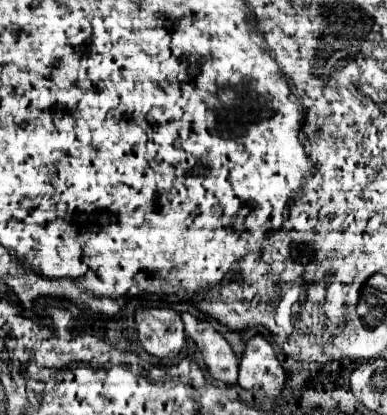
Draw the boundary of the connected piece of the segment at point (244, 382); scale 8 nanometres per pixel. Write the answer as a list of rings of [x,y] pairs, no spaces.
[[[262,335],[246,343],[244,357],[240,359],[238,385],[260,397],[278,397],[284,389],[286,373],[276,359],[270,341]]]

